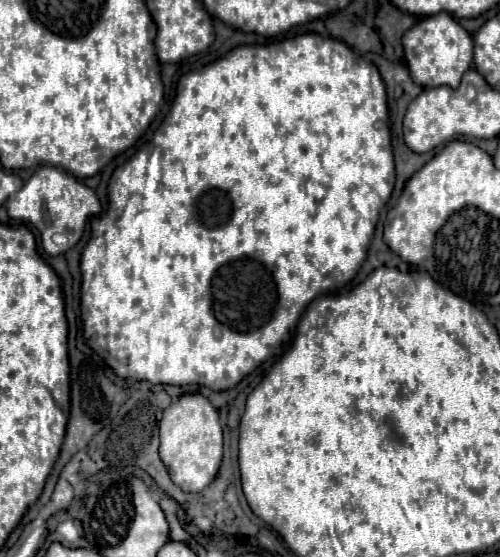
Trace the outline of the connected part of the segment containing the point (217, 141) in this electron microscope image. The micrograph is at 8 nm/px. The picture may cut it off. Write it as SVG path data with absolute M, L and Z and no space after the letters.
M304 33L268 45L242 45L212 65L182 75L164 125L154 133L152 141L112 173L108 185L108 211L92 223L90 243L80 259L80 309L88 347L92 347L122 379L150 381L154 385L204 385L214 391L236 387L268 357L292 343L296 323L314 297L340 289L356 277L366 259L380 209L388 203L394 189L394 181L396 173L384 81L376 65L362 61L346 43L316 33Z

